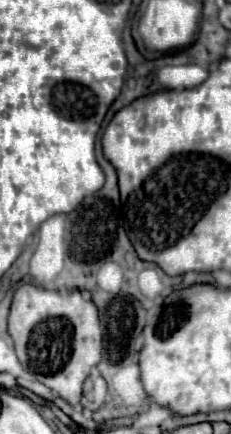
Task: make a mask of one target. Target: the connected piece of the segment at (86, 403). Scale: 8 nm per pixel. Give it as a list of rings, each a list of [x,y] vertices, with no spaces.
[[[92,373],[86,383],[84,383],[84,393],[82,393],[82,407],[88,411],[96,411],[102,407],[106,397],[106,381],[100,373]]]

